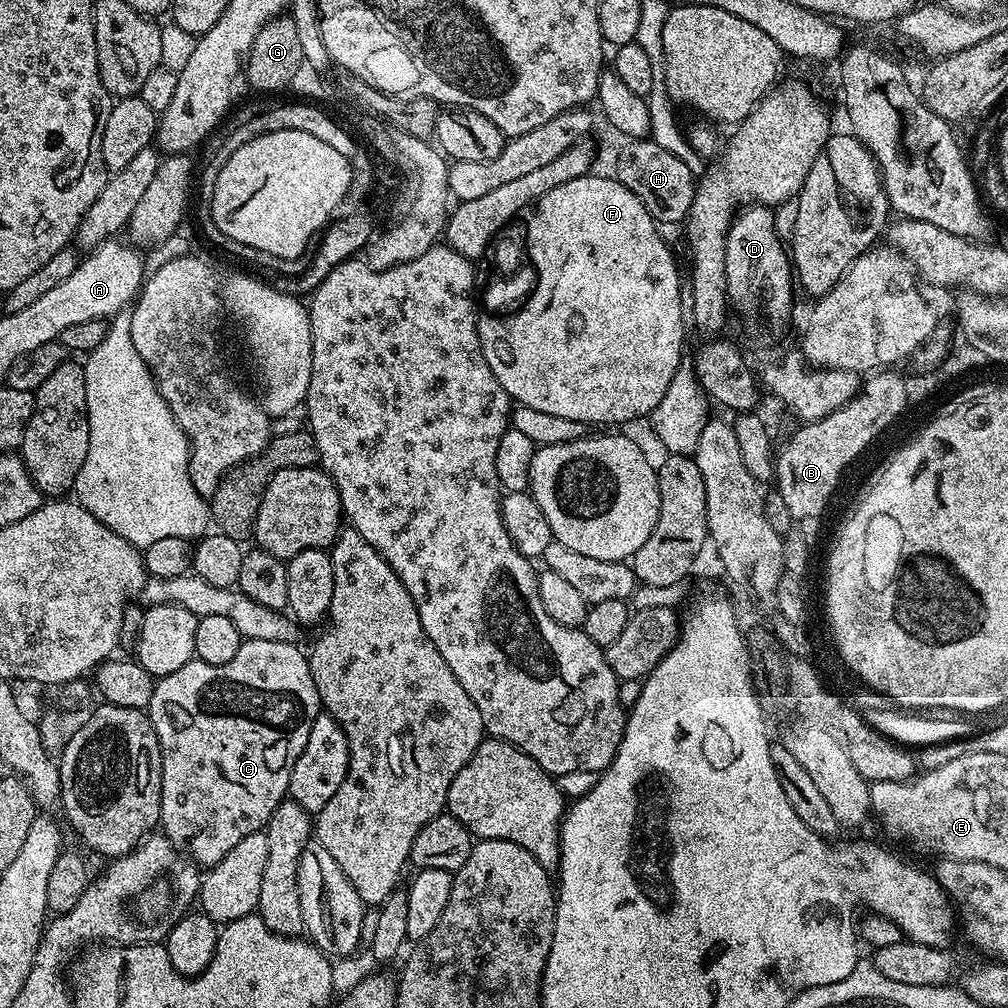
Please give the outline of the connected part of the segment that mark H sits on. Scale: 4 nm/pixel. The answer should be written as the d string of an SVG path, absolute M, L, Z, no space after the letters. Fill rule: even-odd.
M651 138L627 141L618 157L614 178L640 200L642 206L646 206L646 210L652 215L652 219L661 225L676 224L679 220L680 223L687 221L698 178L681 159L674 158L667 150L662 150Z

